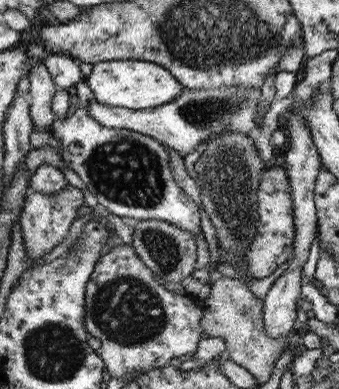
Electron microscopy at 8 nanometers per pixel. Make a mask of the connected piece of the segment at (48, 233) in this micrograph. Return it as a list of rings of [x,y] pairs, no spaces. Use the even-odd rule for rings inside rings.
[[[68,185],[63,192],[53,196],[33,191],[32,195],[25,199],[19,217],[27,259],[29,261],[39,261],[59,243],[63,243],[63,239],[69,237],[67,233],[69,233],[74,220],[77,219],[79,209],[85,206],[83,193],[71,185]]]

